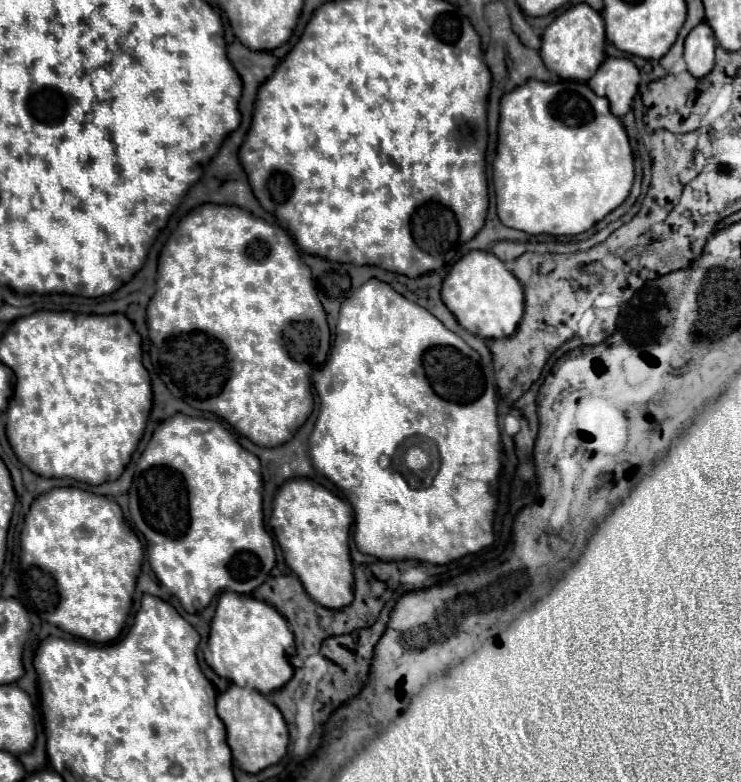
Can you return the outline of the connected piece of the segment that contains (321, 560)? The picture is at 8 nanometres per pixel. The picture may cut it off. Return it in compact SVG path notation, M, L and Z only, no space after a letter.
M313 479L285 481L273 499L269 527L283 549L287 565L299 575L305 591L323 607L341 609L353 601L353 565L349 555L349 527L353 509L341 497Z

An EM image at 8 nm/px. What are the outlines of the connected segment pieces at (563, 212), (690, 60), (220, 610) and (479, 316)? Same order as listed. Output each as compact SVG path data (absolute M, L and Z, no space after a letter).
M529 79L525 85L515 87L511 93L503 95L501 107L499 107L499 139L497 139L497 155L493 161L493 183L497 193L497 217L503 225L525 231L529 235L579 235L589 231L595 223L599 223L605 215L609 215L613 209L617 209L627 197L633 187L633 153L629 147L629 139L625 133L625 127L619 117L615 117L609 111L607 99L601 99L591 91L587 83L581 81L559 81L559 83L545 83L537 79Z
M703 21L685 39L685 63L693 77L703 77L713 69L715 57L715 35Z
M233 591L221 593L209 633L209 667L227 681L251 687L263 695L281 689L293 675L291 657L295 655L295 637L285 617L265 601Z
M469 251L443 279L441 299L461 327L483 339L499 339L515 333L523 315L523 287L491 251Z

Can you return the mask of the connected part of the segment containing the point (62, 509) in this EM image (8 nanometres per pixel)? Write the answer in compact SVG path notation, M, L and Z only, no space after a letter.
M79 487L51 489L31 503L19 535L19 545L25 587L43 621L91 643L107 643L121 633L131 609L135 581L141 571L143 547L115 499Z

